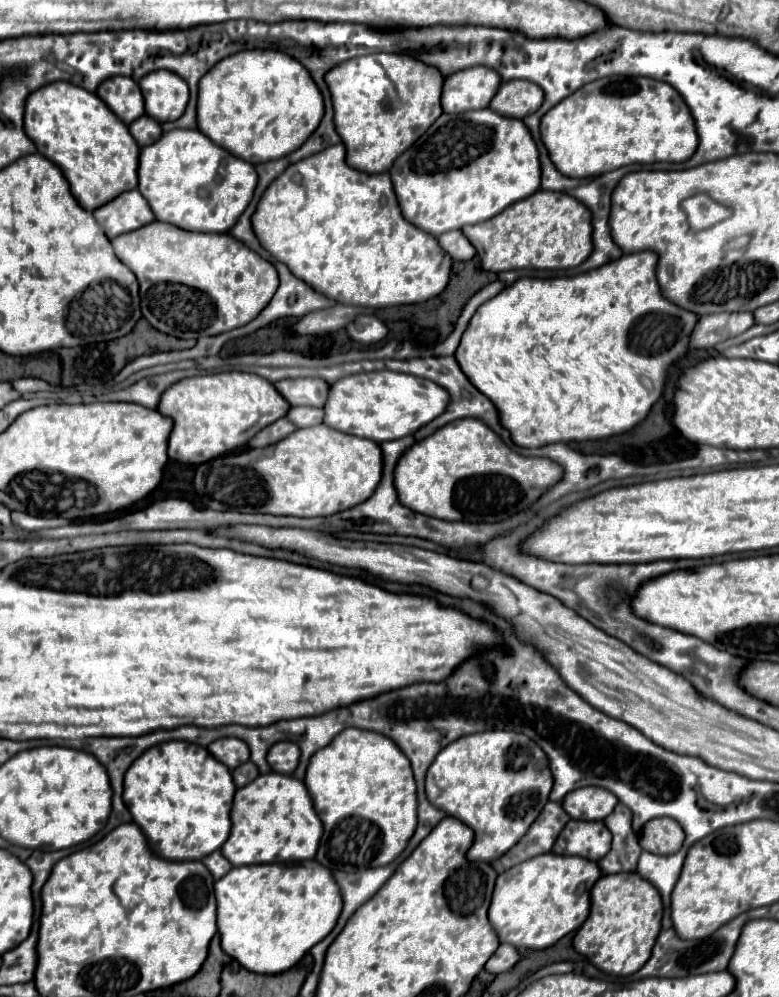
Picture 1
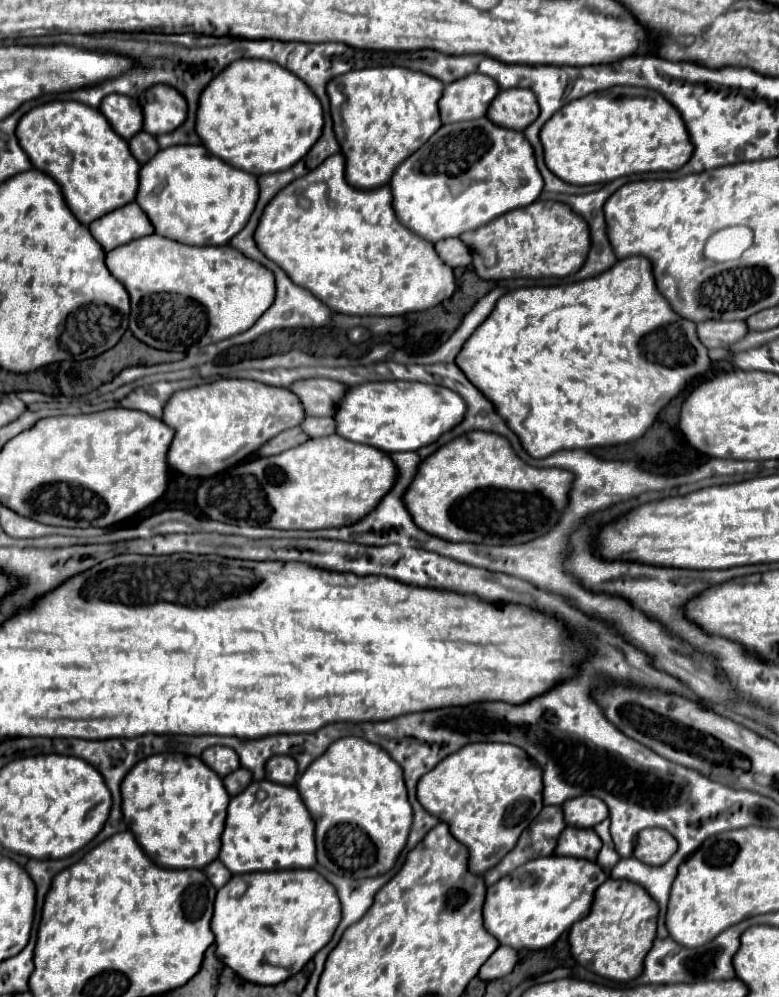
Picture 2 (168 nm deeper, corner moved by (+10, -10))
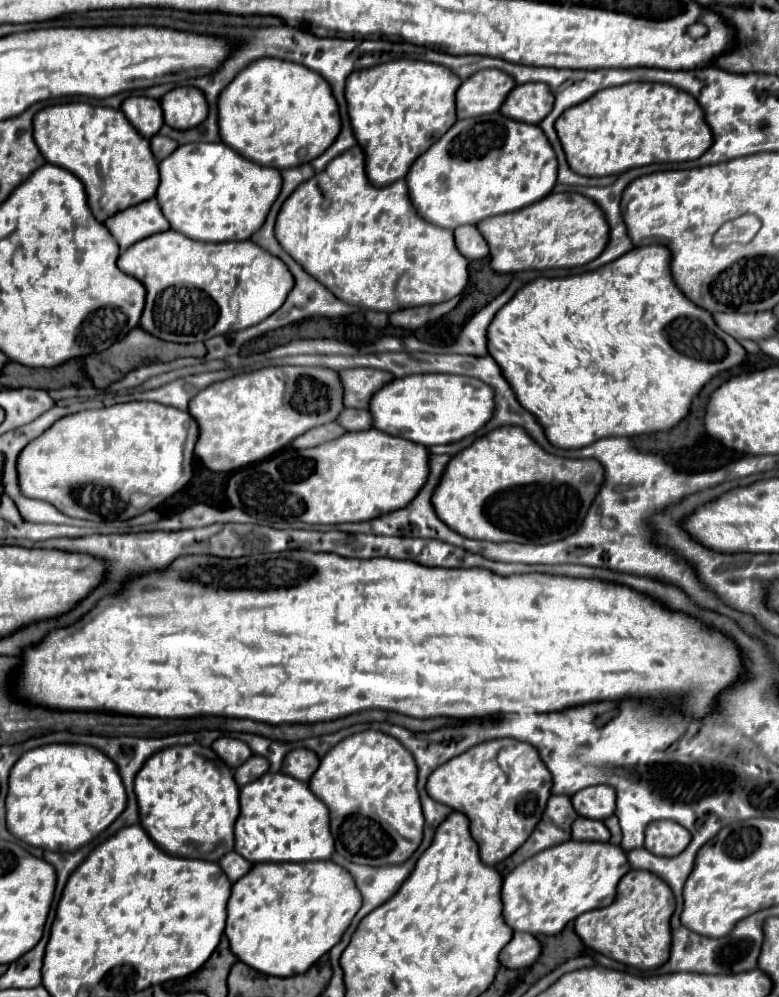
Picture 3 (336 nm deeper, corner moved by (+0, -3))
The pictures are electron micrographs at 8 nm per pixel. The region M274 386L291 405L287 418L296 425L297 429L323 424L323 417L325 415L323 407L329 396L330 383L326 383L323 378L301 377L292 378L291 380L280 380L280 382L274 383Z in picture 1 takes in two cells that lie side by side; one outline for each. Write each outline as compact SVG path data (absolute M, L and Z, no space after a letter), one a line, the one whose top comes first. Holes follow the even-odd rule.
M317 377L280 380L274 383L274 386L288 400L291 407L311 406L314 408L325 406L331 387L330 383Z
M298 406L291 407L287 418L296 425L297 429L300 429L323 424L324 415L323 408Z

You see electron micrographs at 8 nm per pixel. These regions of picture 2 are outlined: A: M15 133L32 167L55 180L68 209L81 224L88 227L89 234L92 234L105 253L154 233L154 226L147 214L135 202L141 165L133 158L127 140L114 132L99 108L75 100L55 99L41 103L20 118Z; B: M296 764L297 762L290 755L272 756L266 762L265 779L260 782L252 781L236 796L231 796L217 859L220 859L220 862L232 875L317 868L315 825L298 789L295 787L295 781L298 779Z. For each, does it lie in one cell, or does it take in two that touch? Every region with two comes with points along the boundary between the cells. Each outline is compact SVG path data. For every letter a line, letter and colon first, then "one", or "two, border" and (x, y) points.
A: two, border (134, 201), (132, 200), (109, 210), (91, 221), (87, 226)
B: two, border (265, 779), (280, 783), (294, 785)

